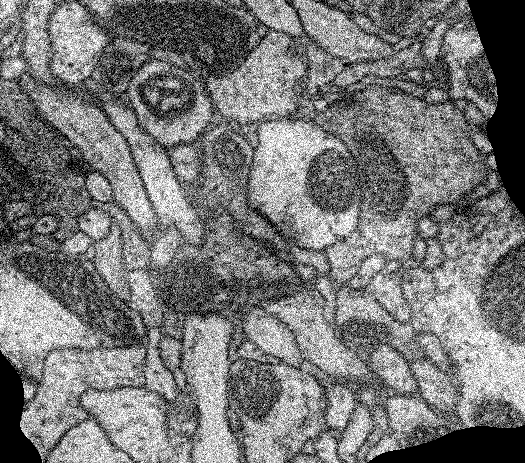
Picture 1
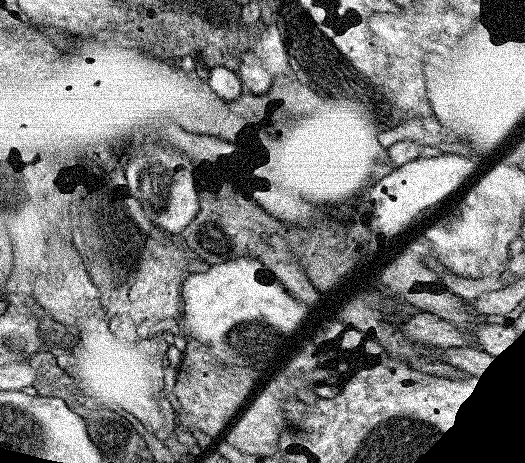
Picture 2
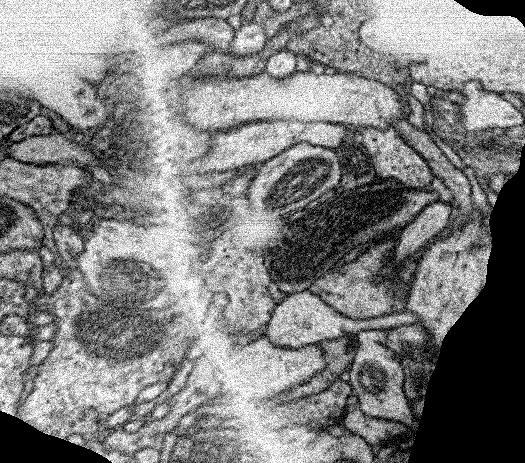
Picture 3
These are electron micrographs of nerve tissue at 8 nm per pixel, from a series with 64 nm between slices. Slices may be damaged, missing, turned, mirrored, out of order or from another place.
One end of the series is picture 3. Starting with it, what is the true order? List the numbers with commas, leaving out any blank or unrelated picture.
3, 1, 2

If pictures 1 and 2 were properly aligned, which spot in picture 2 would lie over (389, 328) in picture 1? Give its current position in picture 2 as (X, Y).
(387, 331)

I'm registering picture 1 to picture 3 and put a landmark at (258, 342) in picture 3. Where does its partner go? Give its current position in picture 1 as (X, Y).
(304, 36)

